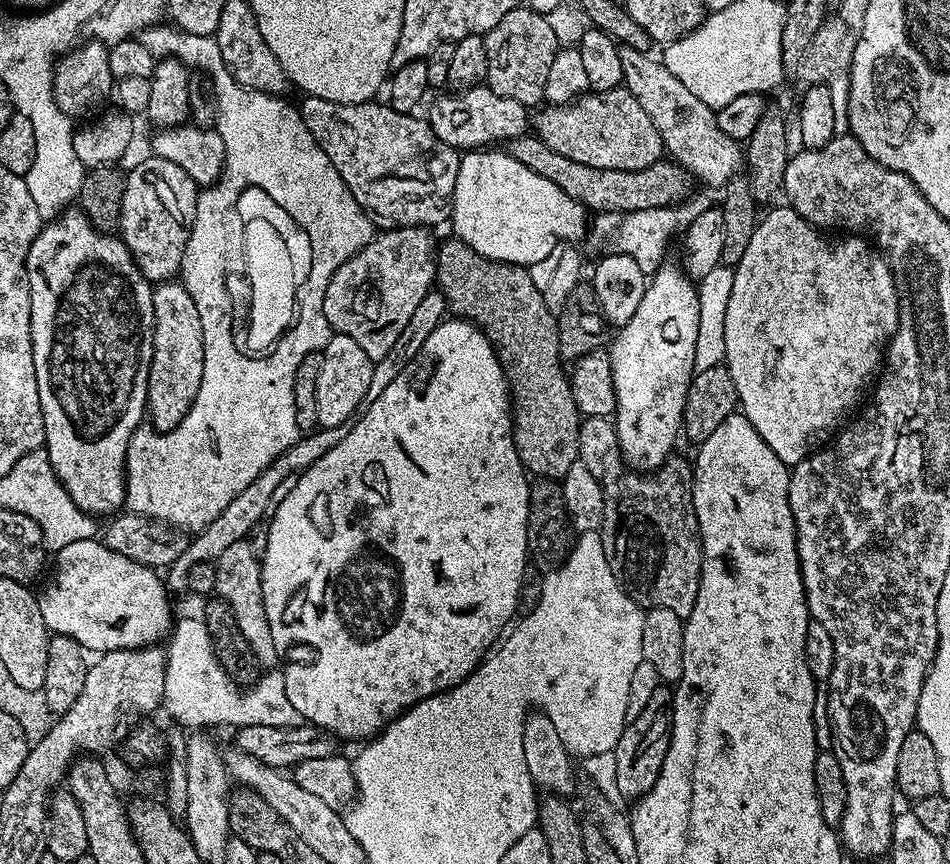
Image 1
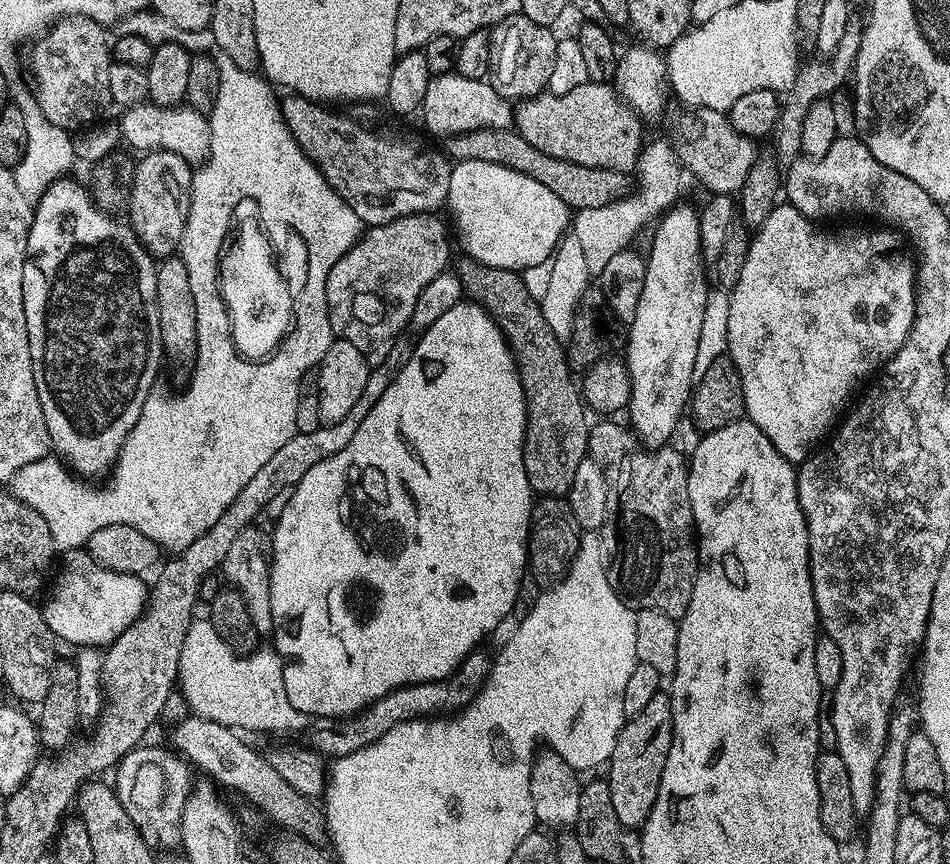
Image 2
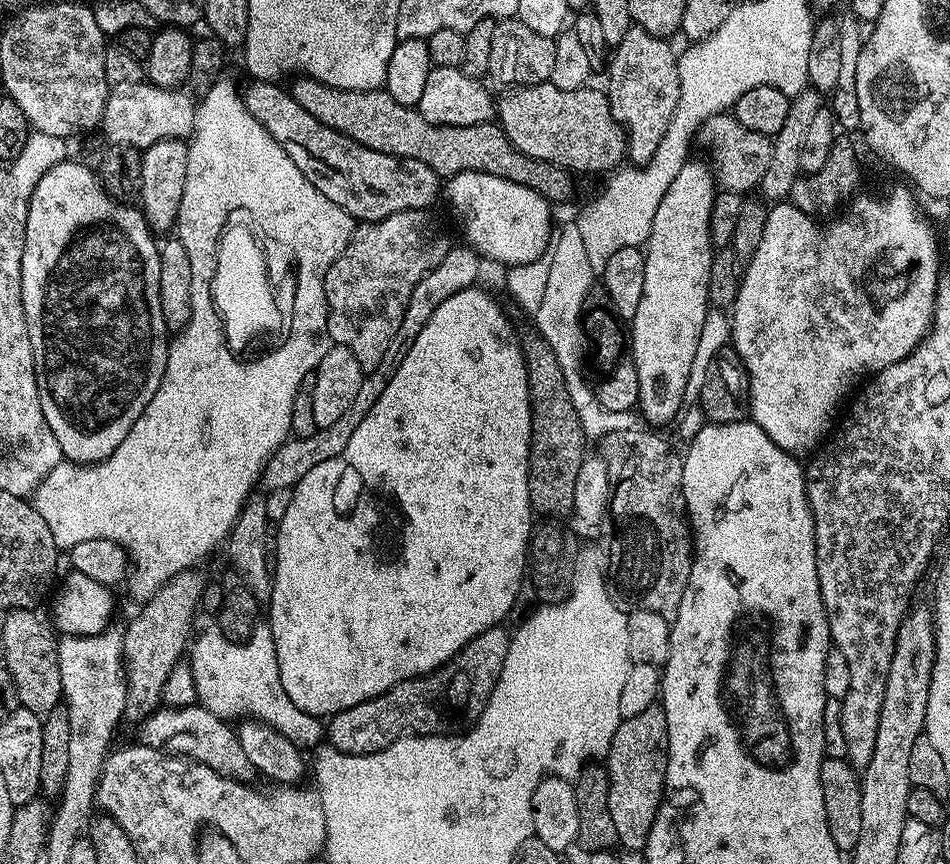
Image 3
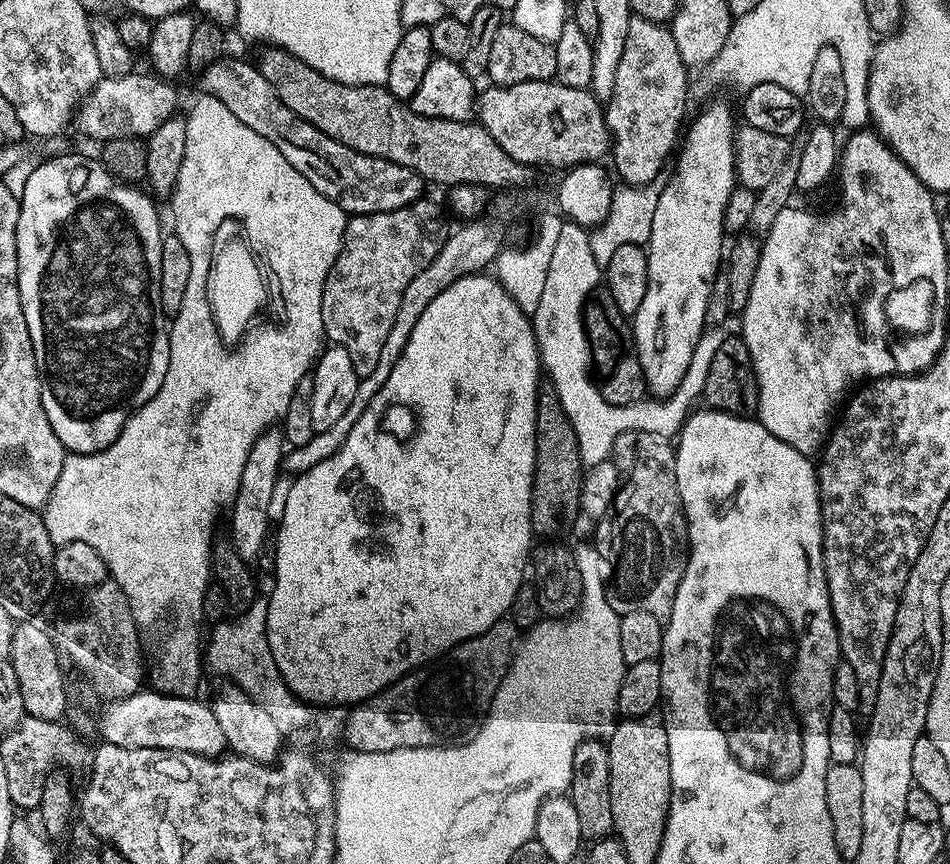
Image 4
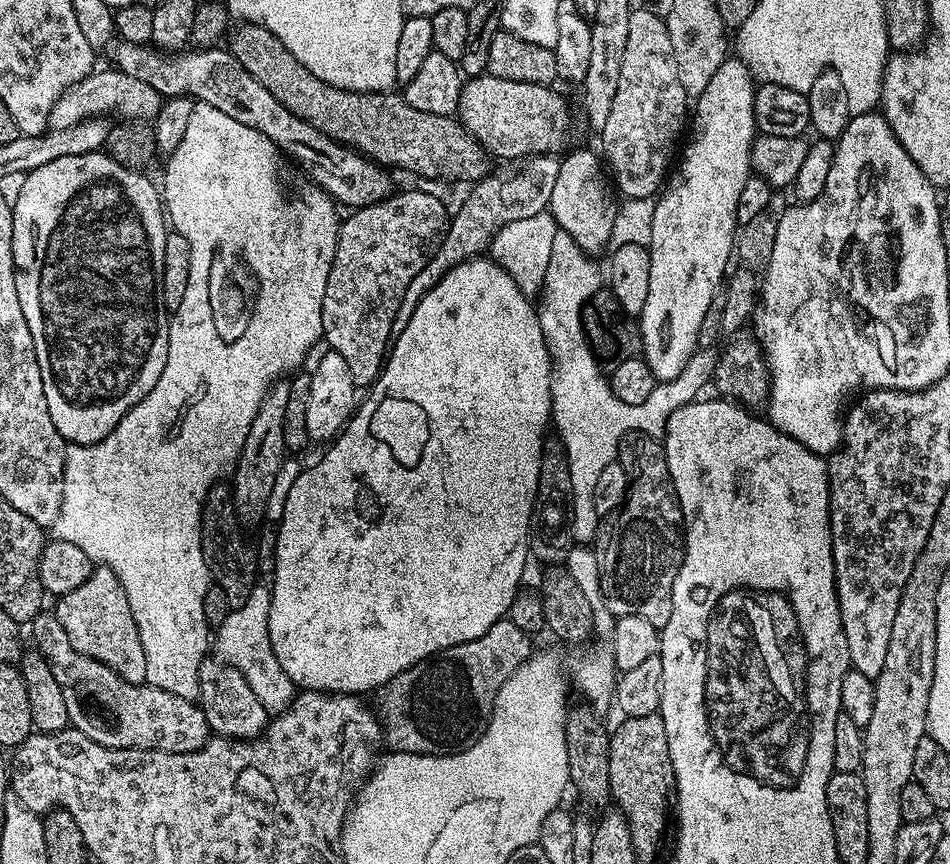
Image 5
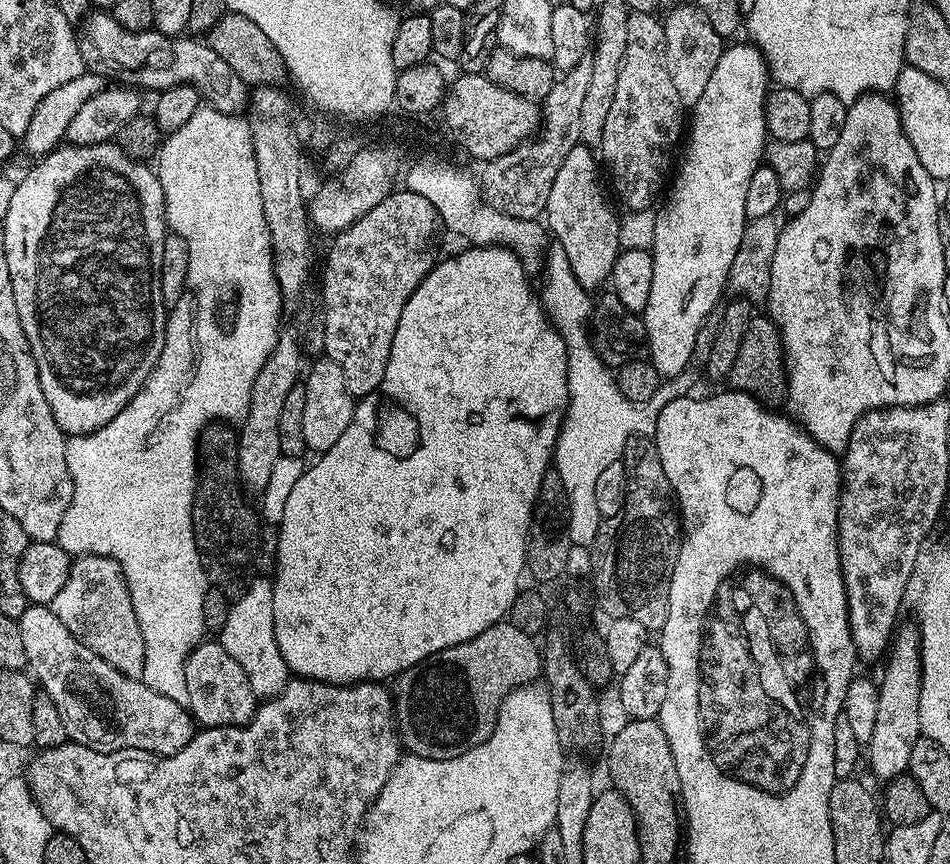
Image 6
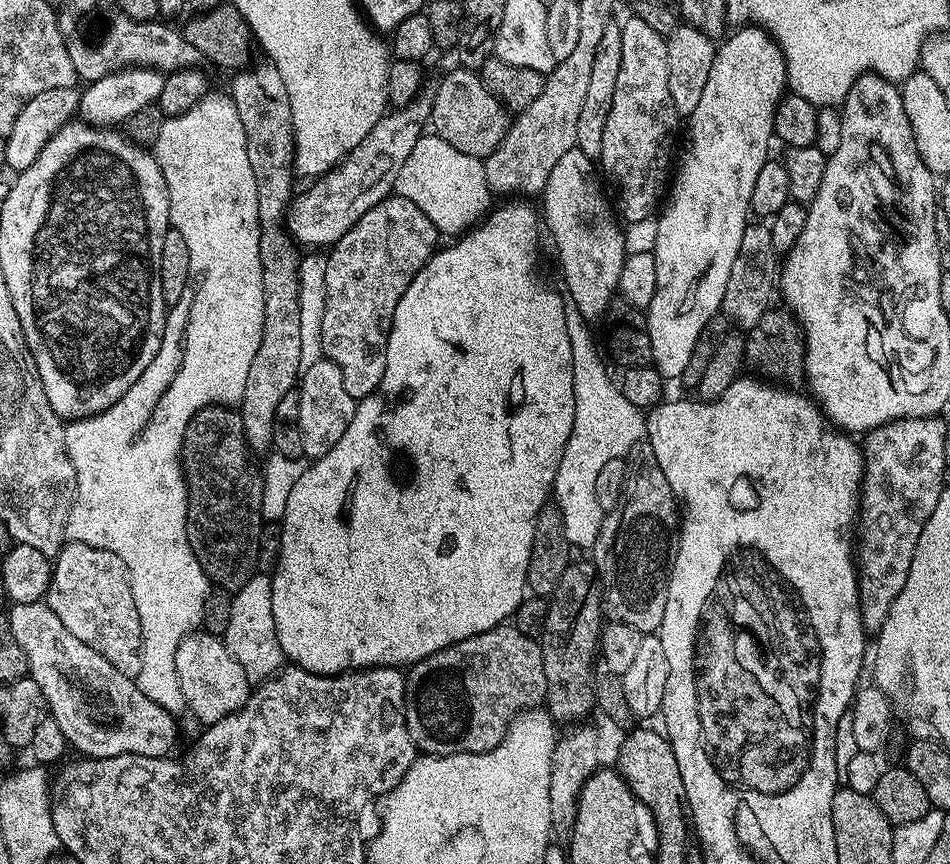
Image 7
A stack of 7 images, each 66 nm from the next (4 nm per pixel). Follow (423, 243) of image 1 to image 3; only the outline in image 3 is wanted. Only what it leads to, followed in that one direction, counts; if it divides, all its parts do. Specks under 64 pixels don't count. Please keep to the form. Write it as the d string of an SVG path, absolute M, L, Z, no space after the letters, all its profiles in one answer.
M426 208L402 210L381 220L357 223L346 250L338 254L326 274L329 341L346 346L364 373L374 371L382 362L386 346L402 326L402 314L406 314L414 286L446 258L450 241L432 214Z

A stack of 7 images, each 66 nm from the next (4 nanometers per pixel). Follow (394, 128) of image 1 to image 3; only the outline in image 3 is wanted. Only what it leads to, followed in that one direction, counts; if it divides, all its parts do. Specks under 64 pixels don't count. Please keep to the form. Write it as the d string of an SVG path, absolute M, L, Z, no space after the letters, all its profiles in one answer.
M253 79L251 83L252 85L246 90L243 89L242 92L242 99L248 108L248 113L280 143L282 150L286 150L286 154L290 154L294 166L298 166L298 170L302 170L302 174L306 174L306 178L310 178L310 182L315 188L322 190L322 194L326 194L326 198L330 198L330 202L342 206L342 210L349 212L357 221L381 220L390 214L398 214L402 210L431 209L436 195L439 192L441 195L441 177L437 176L434 170L430 170L430 166L426 166L426 162L402 160L399 156L370 150L366 146L354 142L346 134L318 122L318 118L314 118L314 114L310 114L302 106L298 106L298 102L294 102L287 87L279 88L276 85L279 83L268 80Z

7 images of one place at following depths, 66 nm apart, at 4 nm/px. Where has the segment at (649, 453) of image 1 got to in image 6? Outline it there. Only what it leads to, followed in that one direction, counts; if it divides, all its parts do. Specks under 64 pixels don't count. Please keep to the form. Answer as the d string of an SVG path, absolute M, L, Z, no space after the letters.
M729 43L724 49L724 53L718 58L718 66L714 66L714 74L710 74L710 82L706 85L706 90L702 90L702 98L698 98L696 104L690 108L690 127L686 132L686 144L688 149L684 152L684 161L675 169L670 180L670 187L667 189L668 201L664 204L664 209L656 212L656 225L654 226L654 242L650 249L654 258L654 286L650 286L650 302L642 310L646 334L648 335L648 354L650 363L658 370L662 378L683 376L689 371L691 360L691 350L694 349L694 340L697 337L699 327L710 312L721 303L720 295L726 292L730 266L734 262L734 254L738 254L738 242L742 242L742 230L748 220L746 214L746 190L750 190L750 178L754 178L754 170L758 170L766 156L766 141L768 134L768 97L770 95L770 73L768 71L768 61L764 59L764 53L756 47L755 43L732 44Z

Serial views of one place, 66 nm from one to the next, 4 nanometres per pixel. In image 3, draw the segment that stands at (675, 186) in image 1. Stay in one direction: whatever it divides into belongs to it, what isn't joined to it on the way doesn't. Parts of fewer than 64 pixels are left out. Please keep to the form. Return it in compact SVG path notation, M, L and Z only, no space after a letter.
M297 75L293 84L290 84L290 94L298 106L314 114L318 122L346 134L354 142L366 146L370 150L378 150L382 154L399 156L402 160L417 160L426 162L430 170L434 170L437 176L447 178L454 174L463 172L485 172L494 174L498 178L506 178L510 182L518 182L538 194L542 194L544 199L553 205L560 204L563 200L568 200L572 196L572 180L567 168L542 162L538 158L530 158L530 154L522 154L506 138L506 134L500 129L499 123L489 122L487 124L475 124L474 126L438 126L434 122L426 122L422 114L416 108L402 106L402 102L394 102L390 94L383 88L374 90L342 90L338 86L323 84L313 78L313 76Z

